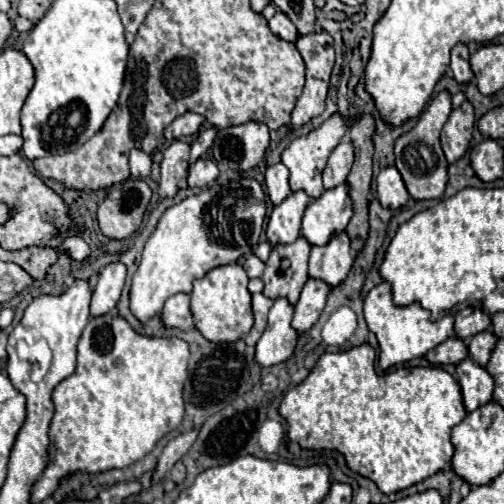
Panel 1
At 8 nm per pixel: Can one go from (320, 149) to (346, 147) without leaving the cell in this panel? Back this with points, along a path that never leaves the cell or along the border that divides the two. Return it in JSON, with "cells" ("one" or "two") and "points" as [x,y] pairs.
{"cells":"two","points":[[325,190],[323,186],[322,173],[326,168],[328,159],[330,158],[332,151],[346,138]]}

